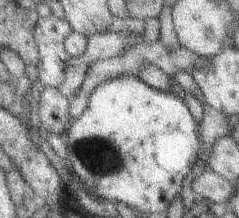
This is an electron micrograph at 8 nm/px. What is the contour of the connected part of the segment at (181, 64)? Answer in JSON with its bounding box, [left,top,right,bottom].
[70,39,210,120]

